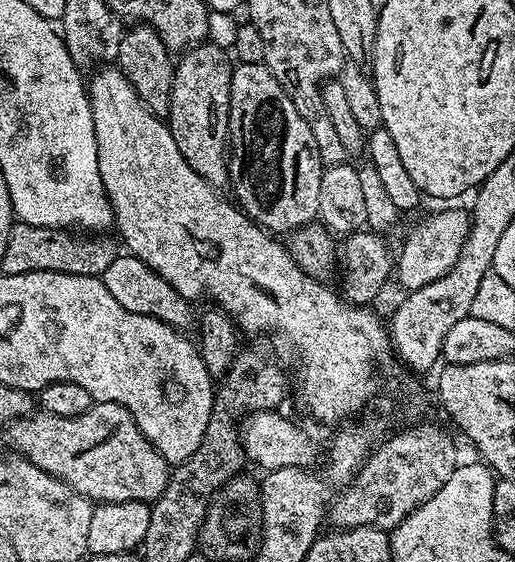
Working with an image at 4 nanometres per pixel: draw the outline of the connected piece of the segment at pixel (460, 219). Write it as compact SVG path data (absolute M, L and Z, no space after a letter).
M442 209L431 217L426 217L406 237L402 250L396 253L396 279L403 285L403 290L413 291L434 283L440 275L448 275L460 259L460 251L468 239L470 215L462 209Z

